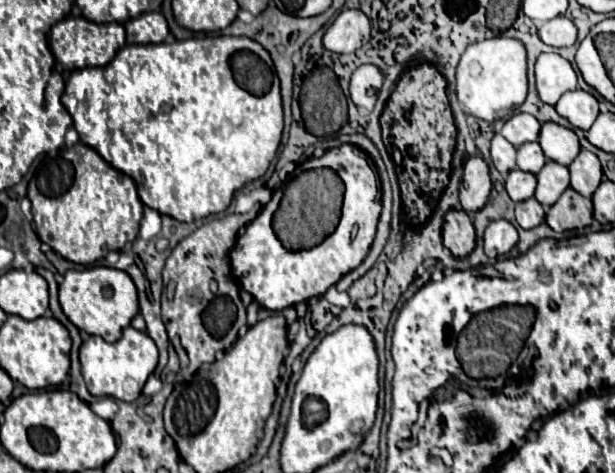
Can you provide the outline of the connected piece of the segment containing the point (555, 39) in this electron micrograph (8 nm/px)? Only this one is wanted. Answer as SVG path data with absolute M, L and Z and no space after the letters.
M558 16L558 18L552 18L552 20L544 22L540 26L538 34L540 34L544 44L554 46L554 48L572 46L576 42L576 26L566 16Z

